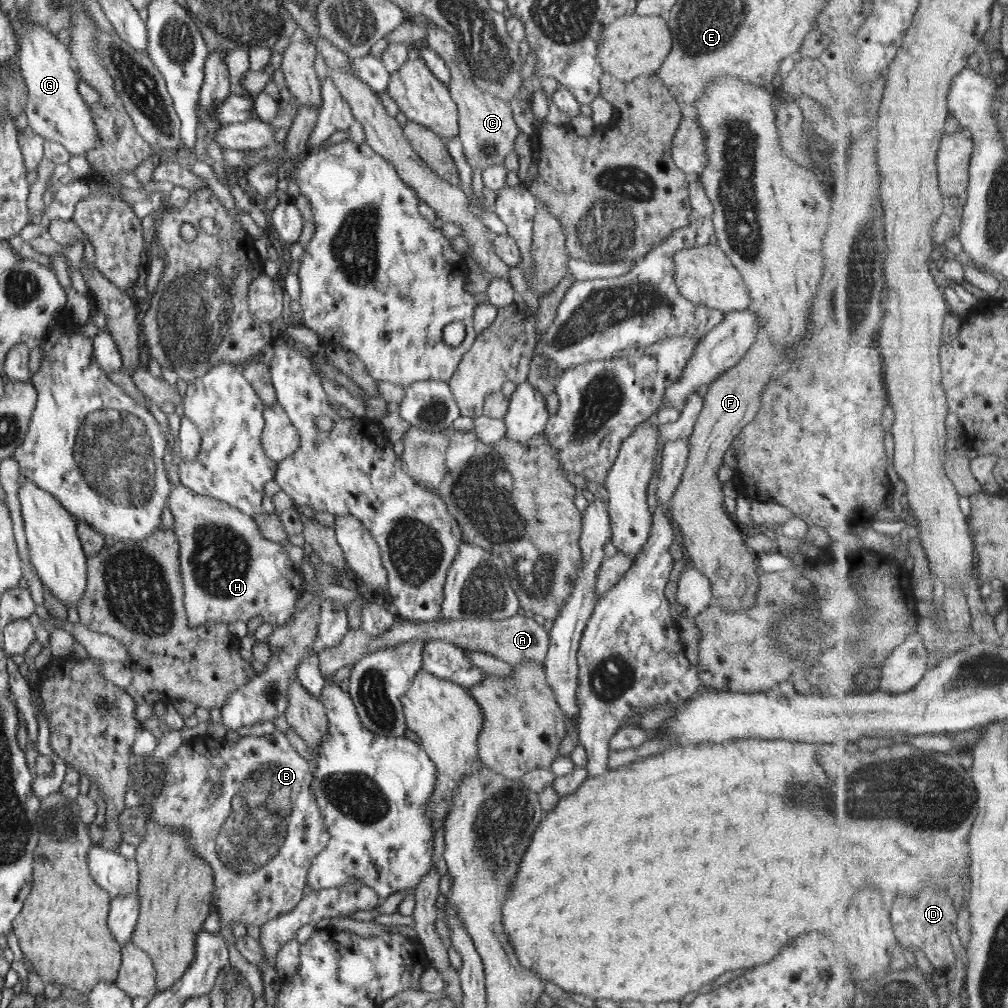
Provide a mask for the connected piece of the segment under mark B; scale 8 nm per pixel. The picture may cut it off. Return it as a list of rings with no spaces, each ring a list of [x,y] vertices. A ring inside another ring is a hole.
[[[274,730],[271,734],[261,737],[241,737],[236,743],[228,743],[227,739],[217,740],[212,737],[193,739],[184,741],[183,745],[167,759],[163,760],[163,774],[161,781],[163,787],[159,792],[155,792],[151,798],[151,808],[146,811],[146,817],[152,822],[158,823],[159,827],[168,828],[172,832],[182,834],[188,840],[190,850],[208,862],[210,870],[214,873],[214,891],[210,904],[215,904],[218,908],[221,925],[232,927],[236,922],[243,922],[245,926],[256,924],[262,926],[273,918],[281,914],[289,913],[303,898],[306,886],[306,877],[310,871],[312,862],[326,849],[330,836],[326,829],[326,823],[322,817],[321,810],[316,804],[315,796],[311,793],[310,783],[313,777],[313,769],[310,761],[303,758],[286,738],[285,733]],[[220,782],[220,791],[212,791],[214,784]]]

